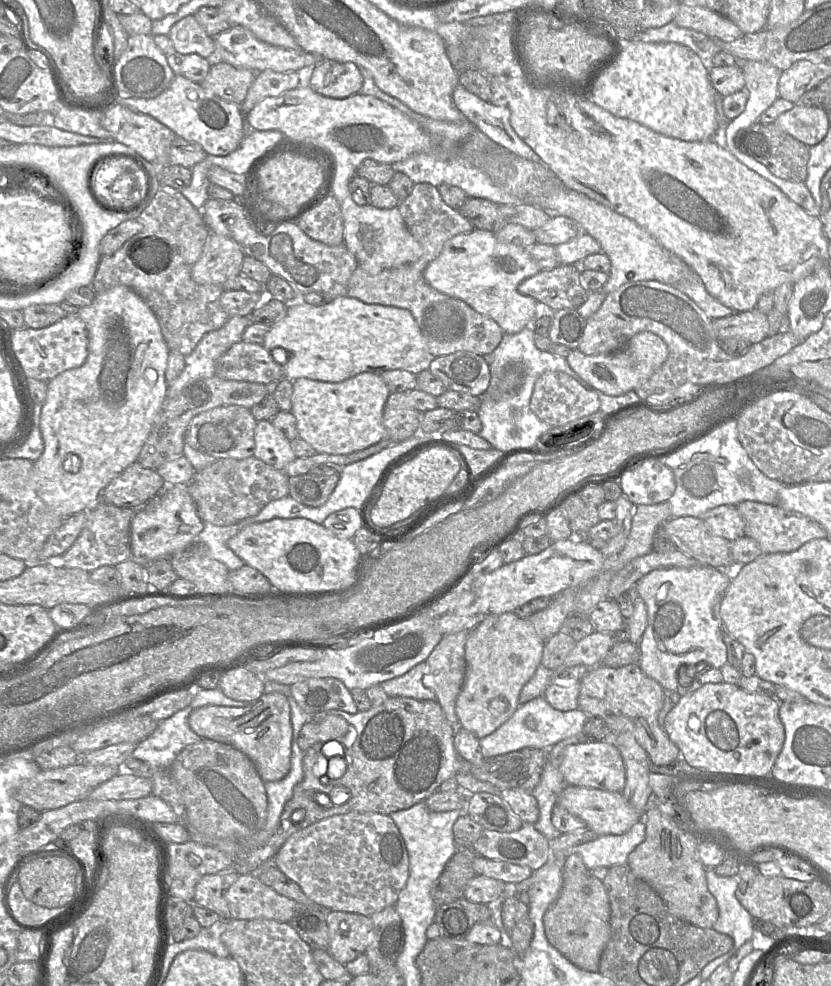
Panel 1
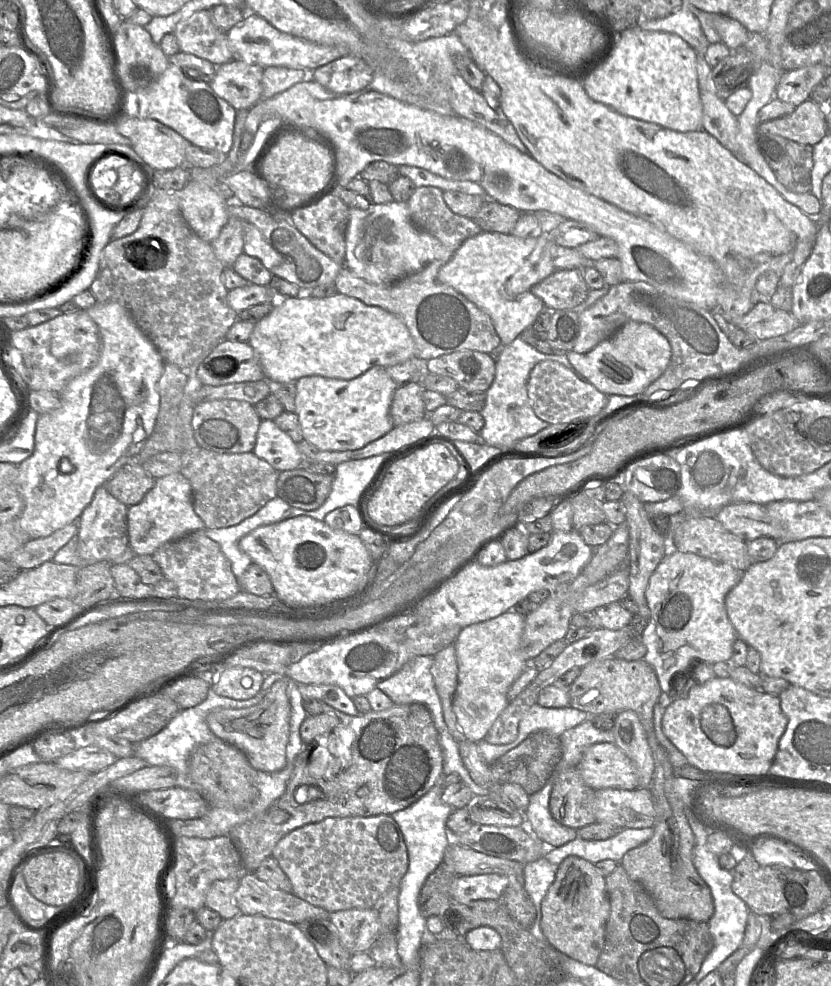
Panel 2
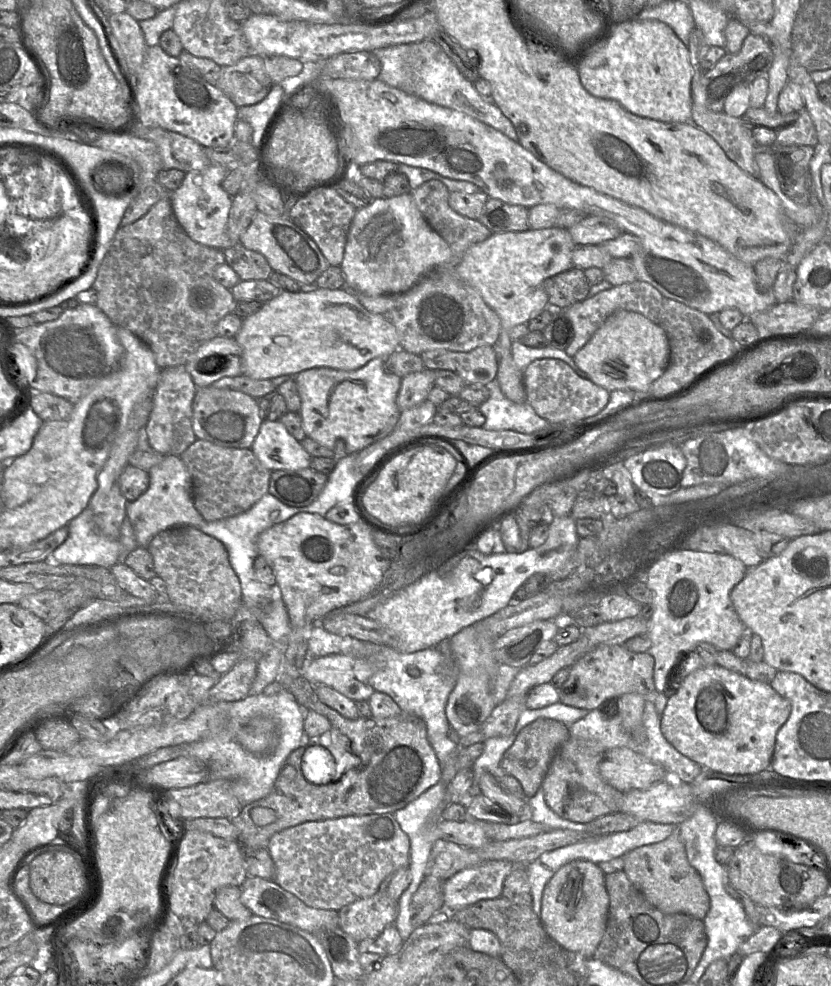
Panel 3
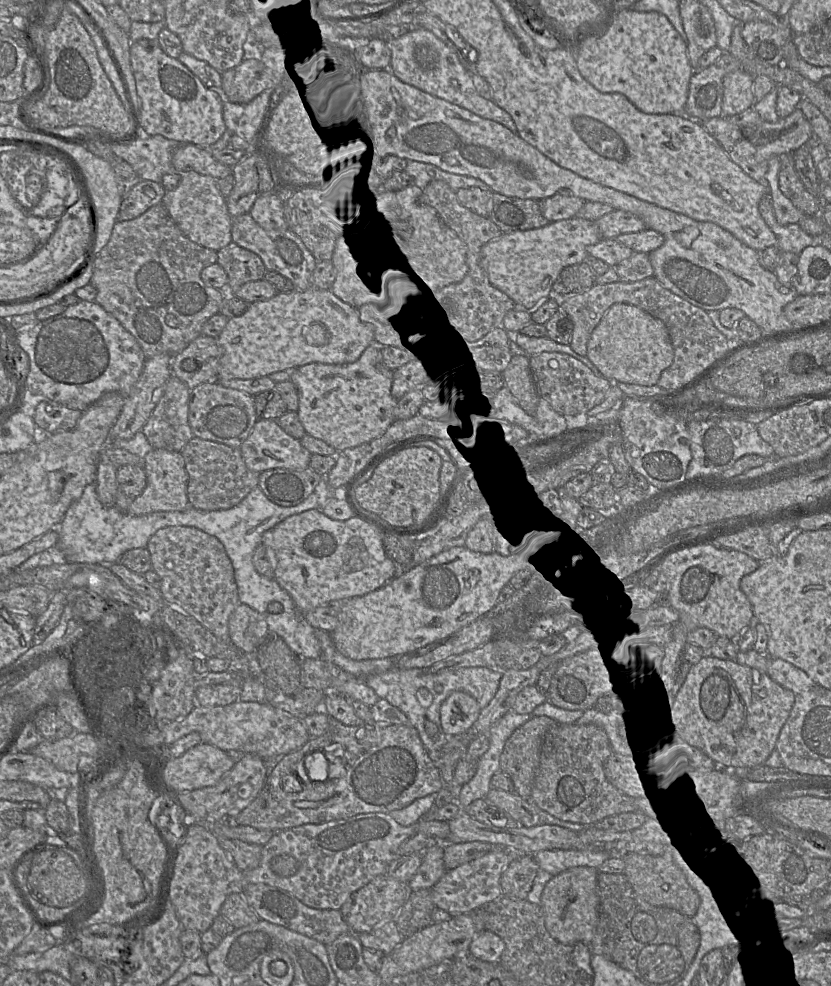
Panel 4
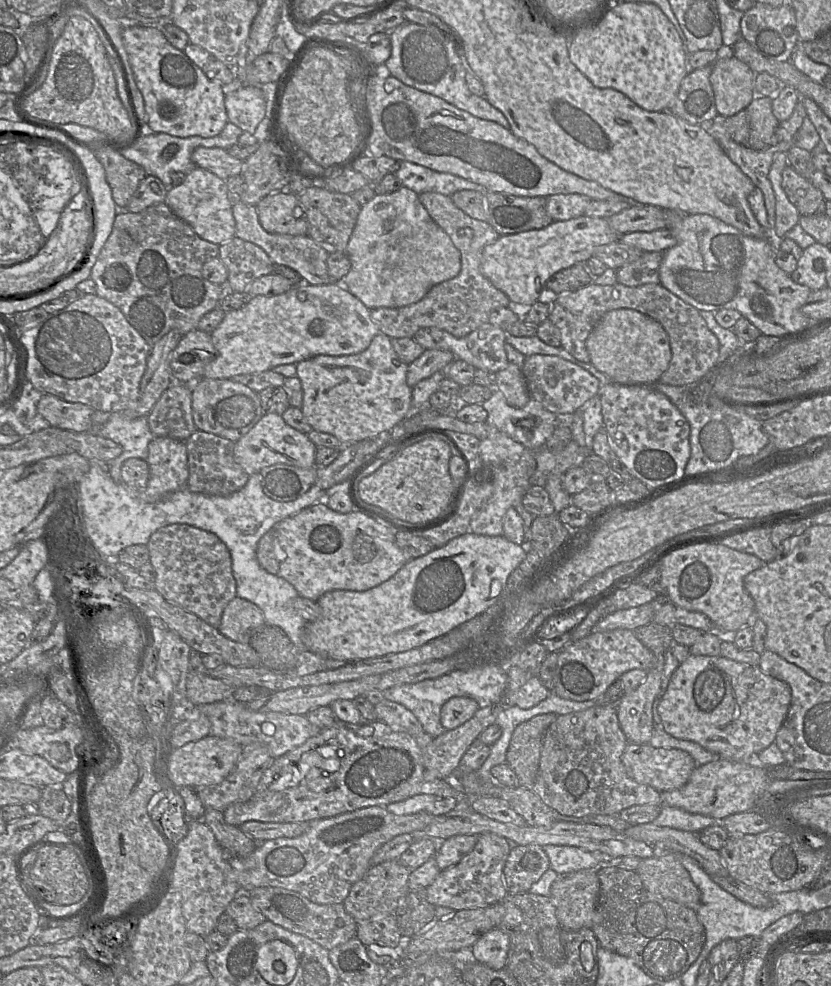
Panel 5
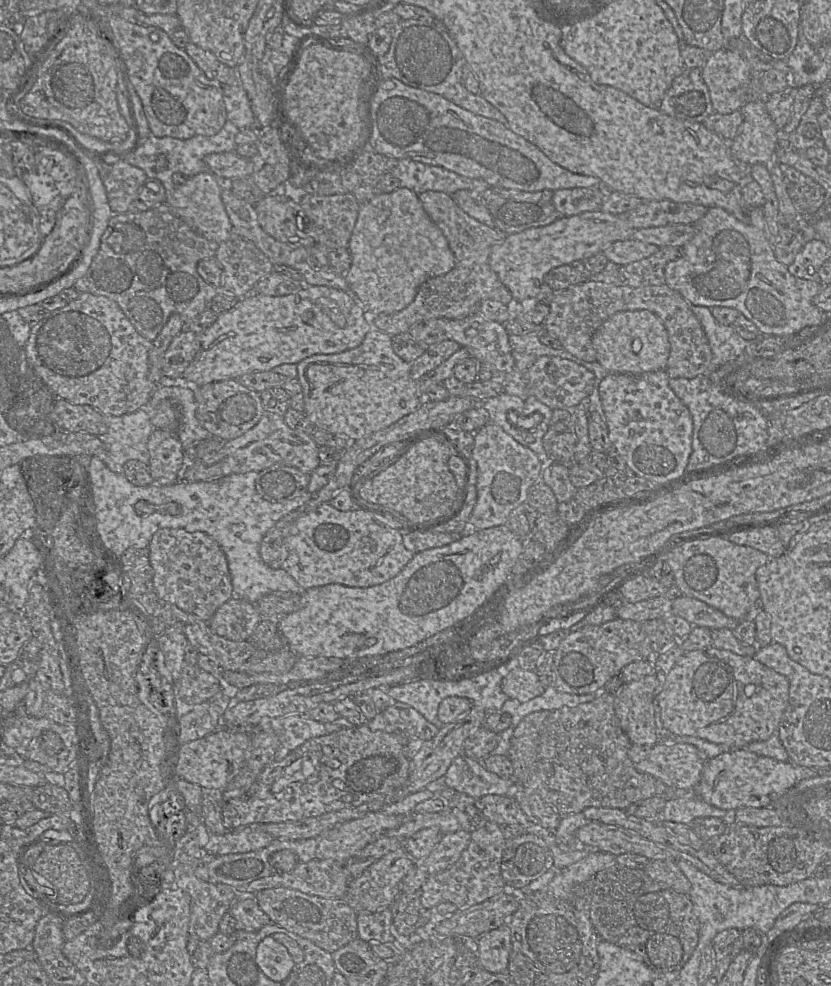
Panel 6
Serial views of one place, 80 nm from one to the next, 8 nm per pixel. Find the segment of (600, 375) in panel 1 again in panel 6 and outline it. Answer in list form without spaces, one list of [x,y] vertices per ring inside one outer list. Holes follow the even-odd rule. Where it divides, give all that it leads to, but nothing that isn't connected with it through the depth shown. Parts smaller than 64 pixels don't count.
[[[647,310],[615,313],[595,331],[592,345],[599,362],[610,373],[642,374],[665,370],[670,353],[667,330],[658,316]]]

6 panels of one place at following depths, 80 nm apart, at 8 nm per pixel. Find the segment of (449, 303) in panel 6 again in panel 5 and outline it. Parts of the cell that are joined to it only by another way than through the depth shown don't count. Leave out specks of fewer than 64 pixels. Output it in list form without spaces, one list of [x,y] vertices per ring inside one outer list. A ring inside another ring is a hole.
[[[436,192],[418,195],[419,201],[431,219],[447,234],[460,253],[459,274],[433,286],[418,302],[398,308],[375,308],[371,318],[382,334],[389,338],[413,338],[421,328],[436,327],[462,338],[489,322],[490,312],[498,307],[509,307],[508,296],[497,289],[484,277],[480,270],[481,254],[484,247],[496,241],[500,234],[487,222],[469,217],[455,206],[451,197]]]

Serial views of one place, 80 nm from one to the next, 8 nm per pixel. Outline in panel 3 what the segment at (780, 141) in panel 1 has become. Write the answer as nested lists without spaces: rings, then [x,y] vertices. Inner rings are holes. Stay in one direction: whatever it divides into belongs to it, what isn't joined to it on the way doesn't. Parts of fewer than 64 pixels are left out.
[[[775,141],[770,147],[763,148],[763,152],[768,152],[773,158],[782,192],[797,204],[810,204],[812,193],[809,190],[809,165],[814,155],[814,148],[811,146],[783,146]]]

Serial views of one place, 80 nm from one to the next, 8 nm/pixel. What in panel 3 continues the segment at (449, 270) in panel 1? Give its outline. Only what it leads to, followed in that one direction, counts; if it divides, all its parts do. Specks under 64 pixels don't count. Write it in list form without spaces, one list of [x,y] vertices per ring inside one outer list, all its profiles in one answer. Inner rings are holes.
[[[553,226],[523,232],[492,233],[486,240],[470,246],[463,255],[455,268],[457,276],[476,289],[500,318],[501,332],[495,344],[498,365],[500,356],[511,355],[512,340],[509,336],[509,330],[516,325],[527,323],[546,308],[548,295],[544,289],[544,282],[548,278],[574,267],[572,252],[575,247],[576,244],[573,242],[568,229]]]

